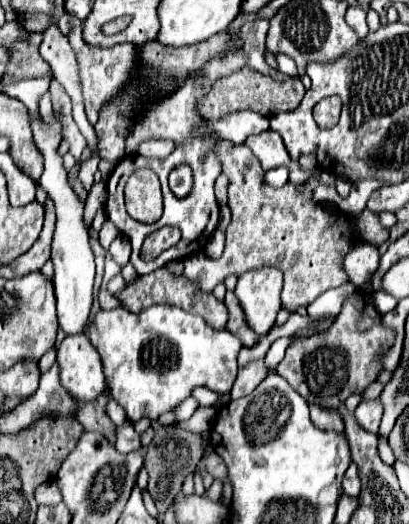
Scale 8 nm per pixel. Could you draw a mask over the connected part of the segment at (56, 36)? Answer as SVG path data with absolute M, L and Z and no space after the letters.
M52 24L44 34L40 54L42 58L50 64L54 78L64 86L66 94L72 100L72 112L74 112L74 122L78 124L82 136L88 140L88 146L94 148L94 126L88 122L84 114L84 98L82 98L82 82L80 82L80 72L78 72L78 62L76 54L68 44L68 38L58 30L56 24Z

